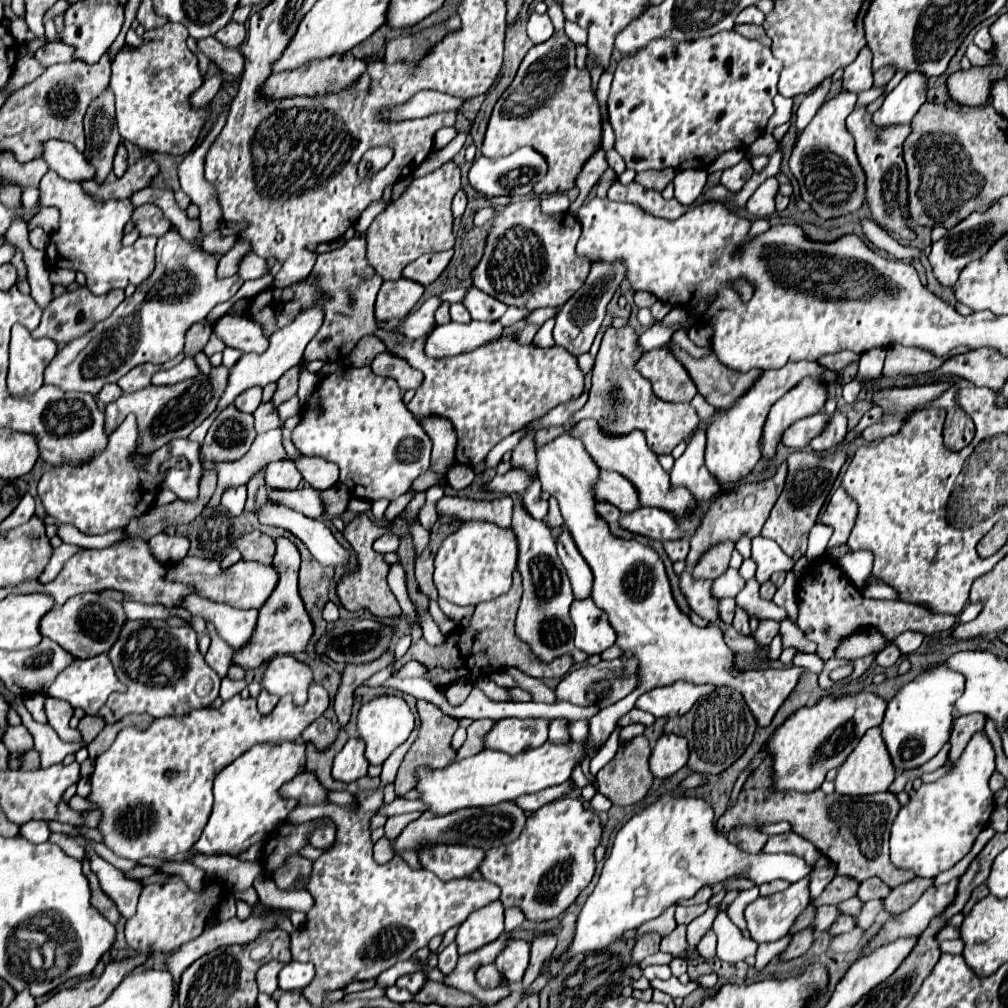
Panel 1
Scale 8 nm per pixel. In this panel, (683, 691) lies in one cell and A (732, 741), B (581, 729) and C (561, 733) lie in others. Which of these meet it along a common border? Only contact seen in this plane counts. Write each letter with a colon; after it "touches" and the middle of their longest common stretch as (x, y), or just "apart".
A: touches (692, 705)
B: apart
C: apart

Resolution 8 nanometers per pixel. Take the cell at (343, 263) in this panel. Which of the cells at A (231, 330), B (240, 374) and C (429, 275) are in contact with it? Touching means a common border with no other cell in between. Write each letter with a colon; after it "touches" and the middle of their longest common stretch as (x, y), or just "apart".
A: touches (258, 323)
B: touches (297, 315)
C: apart

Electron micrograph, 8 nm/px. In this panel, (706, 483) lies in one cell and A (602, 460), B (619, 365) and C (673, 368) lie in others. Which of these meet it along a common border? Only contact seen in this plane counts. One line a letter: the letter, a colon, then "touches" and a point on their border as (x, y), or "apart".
A: touches (683, 486)
B: touches (692, 433)
C: apart

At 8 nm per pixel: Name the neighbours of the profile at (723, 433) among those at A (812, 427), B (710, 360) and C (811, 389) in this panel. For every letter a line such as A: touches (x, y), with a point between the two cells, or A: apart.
A: apart
B: touches (742, 395)
C: touches (779, 399)

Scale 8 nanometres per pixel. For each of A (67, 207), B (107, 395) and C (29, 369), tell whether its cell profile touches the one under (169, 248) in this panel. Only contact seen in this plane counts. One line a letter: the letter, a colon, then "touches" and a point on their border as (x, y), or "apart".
A: touches (154, 265)
B: touches (105, 385)
C: touches (47, 365)

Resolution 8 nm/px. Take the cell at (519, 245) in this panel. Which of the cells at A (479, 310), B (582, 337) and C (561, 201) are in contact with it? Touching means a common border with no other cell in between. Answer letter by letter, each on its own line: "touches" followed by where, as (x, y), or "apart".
A: touches (490, 295)
B: touches (580, 287)
C: touches (550, 213)

